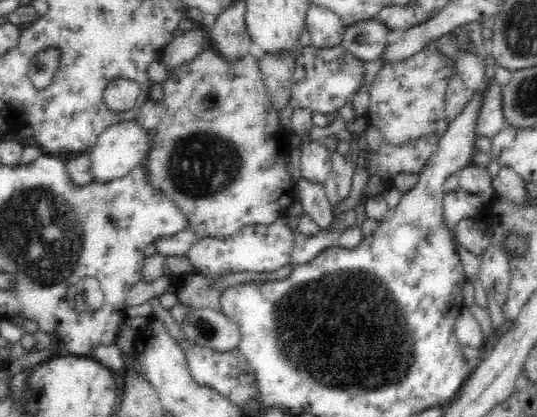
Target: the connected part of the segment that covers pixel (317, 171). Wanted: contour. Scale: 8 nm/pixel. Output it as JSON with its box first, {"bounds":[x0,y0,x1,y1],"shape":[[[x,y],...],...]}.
{"bounds":[300,140,332,185],"shape":[[[311,140],[300,148],[301,177],[312,183],[325,185],[332,170],[331,156],[326,146],[323,142]]]}

